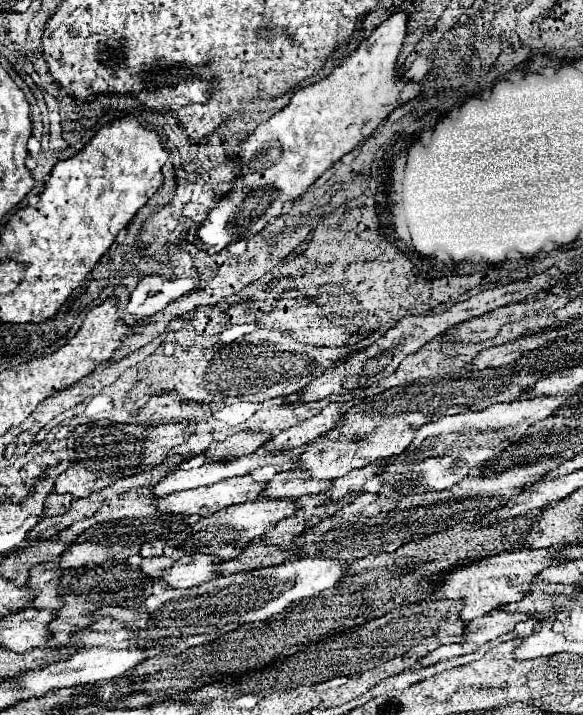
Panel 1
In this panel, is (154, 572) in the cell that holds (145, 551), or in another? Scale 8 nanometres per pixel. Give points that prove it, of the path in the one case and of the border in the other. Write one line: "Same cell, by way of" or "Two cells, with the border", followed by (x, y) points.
Two cells, with the border (142, 558), (160, 557), (163, 555), (163, 551), (167, 546)

